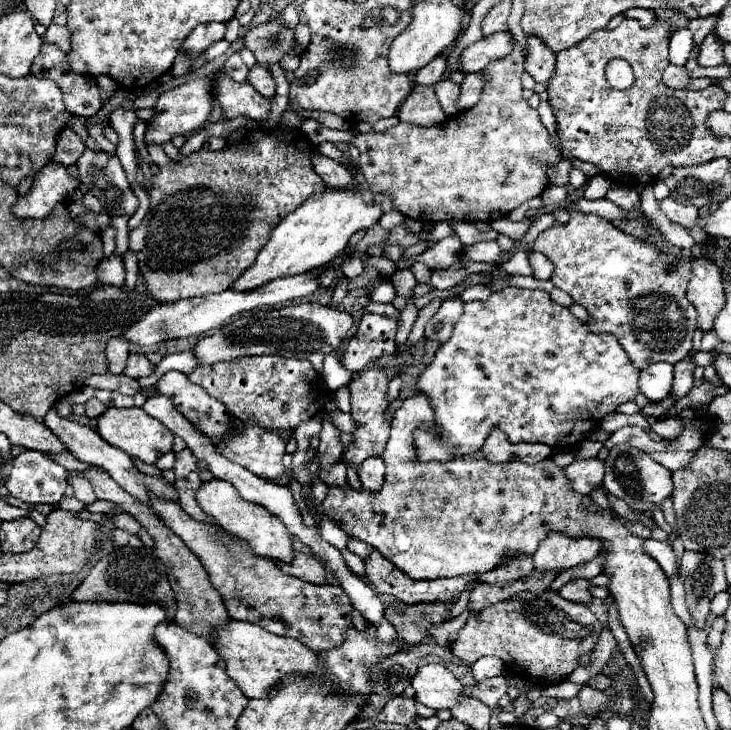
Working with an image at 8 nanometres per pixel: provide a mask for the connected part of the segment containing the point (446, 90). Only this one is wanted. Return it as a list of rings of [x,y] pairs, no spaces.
[[[444,79],[444,81],[438,81],[436,85],[436,97],[444,109],[444,113],[450,117],[450,115],[456,115],[458,113],[458,95],[460,95],[460,85],[456,85],[454,81],[450,79]]]

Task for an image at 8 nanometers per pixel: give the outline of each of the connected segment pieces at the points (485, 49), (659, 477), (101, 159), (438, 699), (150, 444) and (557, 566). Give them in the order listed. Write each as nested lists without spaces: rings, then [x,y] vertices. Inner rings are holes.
[[[500,31],[494,33],[490,37],[480,39],[478,43],[470,45],[468,49],[462,51],[462,55],[458,57],[460,69],[464,73],[476,73],[476,71],[484,71],[484,67],[494,61],[500,59],[504,55],[508,55],[512,51],[512,35],[510,31]]]
[[[628,443],[618,445],[616,449],[612,449],[608,453],[604,487],[608,489],[608,493],[612,493],[614,497],[624,499],[632,509],[638,509],[640,513],[652,511],[654,507],[662,509],[662,501],[668,499],[672,495],[672,491],[674,491],[672,473],[664,465],[656,463],[650,455],[630,447]]]
[[[86,149],[78,159],[80,181],[114,215],[134,215],[138,199],[130,189],[120,159],[106,151]]]
[[[428,663],[420,667],[412,679],[412,687],[416,691],[416,701],[436,711],[452,709],[464,693],[464,685],[446,669],[444,663]]]
[[[110,407],[100,415],[96,429],[98,429],[98,435],[102,435],[106,443],[126,451],[130,457],[142,459],[144,463],[156,463],[158,457],[172,451],[172,441],[174,441],[172,431],[158,419],[146,415],[140,407],[130,407],[130,409]]]
[[[550,533],[534,555],[536,571],[566,571],[588,563],[600,553],[598,539],[568,539],[566,535]]]

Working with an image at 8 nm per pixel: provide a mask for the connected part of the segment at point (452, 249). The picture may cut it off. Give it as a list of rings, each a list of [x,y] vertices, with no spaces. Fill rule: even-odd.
[[[450,235],[442,241],[438,241],[432,249],[428,249],[422,255],[414,256],[408,260],[401,260],[397,263],[398,269],[410,268],[414,262],[424,261],[430,269],[448,269],[458,257],[460,257],[462,243],[456,235]]]

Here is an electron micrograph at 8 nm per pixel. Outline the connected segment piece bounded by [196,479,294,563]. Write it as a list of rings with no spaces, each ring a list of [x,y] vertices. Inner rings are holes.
[[[210,479],[210,481],[202,483],[196,499],[198,499],[200,507],[208,515],[212,515],[224,531],[228,531],[228,535],[232,535],[240,541],[246,541],[254,555],[270,557],[270,559],[276,559],[282,563],[292,561],[292,553],[294,553],[292,537],[286,531],[286,527],[282,527],[282,521],[274,519],[274,515],[270,515],[270,511],[266,511],[266,507],[258,507],[256,503],[246,503],[230,483]]]

